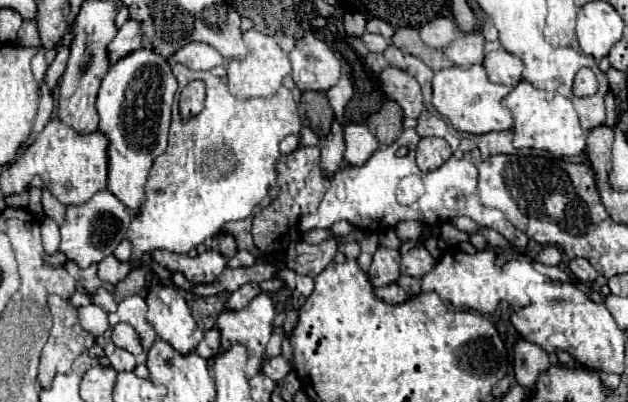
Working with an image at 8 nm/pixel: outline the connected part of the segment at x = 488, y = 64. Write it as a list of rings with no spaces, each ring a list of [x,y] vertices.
[[[498,49],[498,51],[492,51],[486,55],[484,69],[492,83],[516,87],[522,81],[524,63],[516,55],[508,53],[504,49]]]

